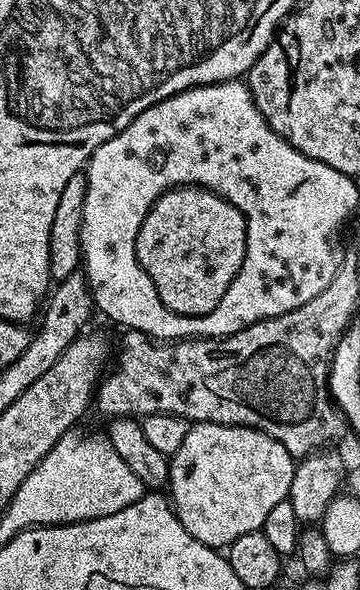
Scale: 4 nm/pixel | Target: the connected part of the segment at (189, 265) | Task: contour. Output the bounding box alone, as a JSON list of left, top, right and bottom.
[136,185,245,316]

